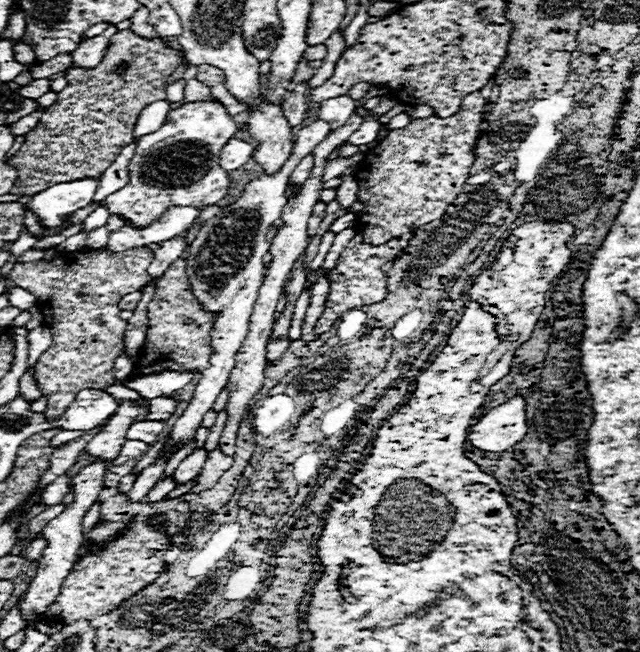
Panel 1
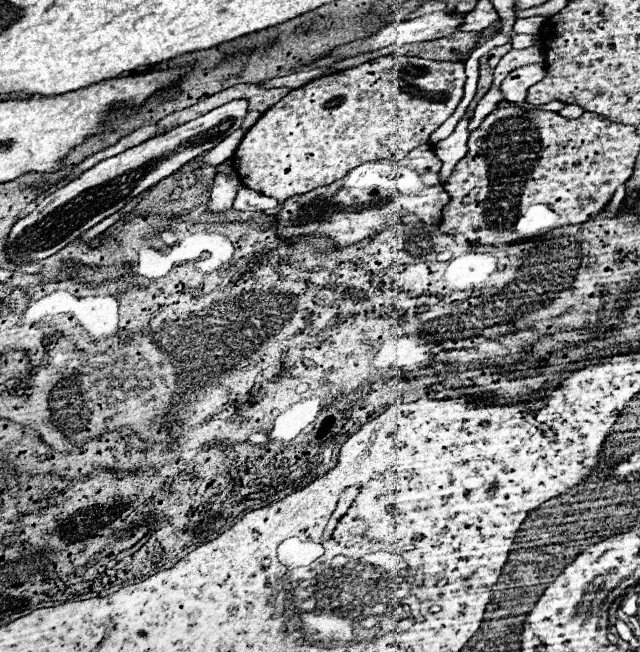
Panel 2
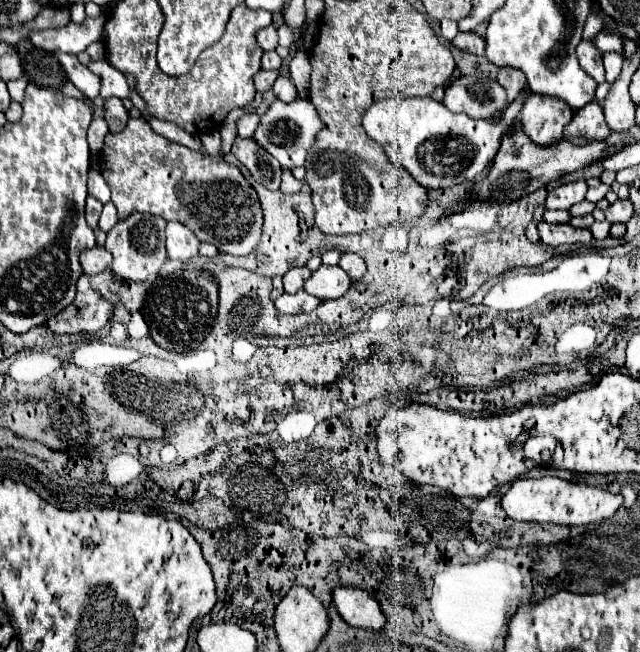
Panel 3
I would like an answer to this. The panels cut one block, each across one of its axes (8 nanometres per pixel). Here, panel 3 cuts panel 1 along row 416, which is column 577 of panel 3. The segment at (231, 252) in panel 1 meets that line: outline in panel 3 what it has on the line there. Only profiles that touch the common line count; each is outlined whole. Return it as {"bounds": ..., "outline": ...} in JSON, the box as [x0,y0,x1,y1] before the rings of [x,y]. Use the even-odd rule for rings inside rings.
{"bounds":[546,180,586,210],"outline":[[[576,180],[570,184],[562,184],[556,186],[554,190],[548,192],[546,196],[546,208],[554,208],[554,210],[568,210],[570,206],[578,204],[584,200],[586,194],[586,182],[584,180]]]}

